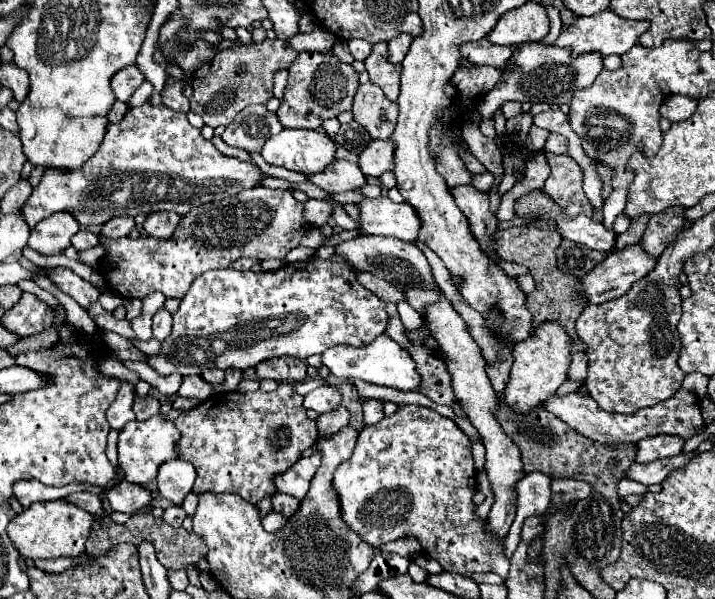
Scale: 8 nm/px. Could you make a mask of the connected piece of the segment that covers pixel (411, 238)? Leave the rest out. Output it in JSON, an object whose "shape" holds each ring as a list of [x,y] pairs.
{"shape":[[[387,196],[365,198],[357,204],[361,208],[361,228],[365,234],[397,236],[407,242],[415,242],[419,236],[419,214],[409,208],[407,202],[397,204]]]}

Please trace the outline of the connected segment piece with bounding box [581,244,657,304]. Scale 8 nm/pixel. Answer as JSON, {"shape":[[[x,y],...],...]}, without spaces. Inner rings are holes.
{"shape":[[[643,244],[611,252],[603,264],[595,266],[595,270],[581,280],[587,302],[603,304],[623,296],[637,280],[647,276],[655,264],[657,260],[643,252]]]}

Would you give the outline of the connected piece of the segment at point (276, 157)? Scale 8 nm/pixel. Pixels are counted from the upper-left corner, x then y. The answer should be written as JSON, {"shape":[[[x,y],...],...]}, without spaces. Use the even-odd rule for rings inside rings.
{"shape":[[[285,128],[277,136],[271,136],[261,156],[275,166],[287,170],[315,174],[323,172],[337,154],[335,140],[321,130],[291,130]]]}

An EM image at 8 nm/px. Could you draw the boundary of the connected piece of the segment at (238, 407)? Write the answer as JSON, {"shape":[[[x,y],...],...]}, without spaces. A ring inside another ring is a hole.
{"shape":[[[281,382],[281,384],[277,386],[277,390],[273,390],[273,392],[257,390],[257,392],[221,392],[221,394],[213,394],[211,398],[207,398],[205,402],[201,402],[199,406],[195,406],[193,410],[183,412],[183,414],[175,420],[175,426],[177,426],[177,430],[181,432],[181,438],[179,438],[179,444],[177,444],[177,446],[179,446],[179,450],[177,450],[177,452],[179,452],[179,458],[181,458],[181,460],[189,460],[189,462],[195,466],[195,470],[197,470],[197,480],[195,480],[193,490],[195,490],[197,494],[201,494],[201,492],[233,492],[233,494],[239,494],[241,498],[245,498],[247,502],[253,502],[253,504],[257,504],[263,496],[275,494],[273,476],[285,472],[291,464],[295,464],[295,462],[301,458],[301,452],[307,450],[307,448],[311,448],[311,446],[315,444],[315,440],[317,440],[317,424],[315,424],[315,420],[311,420],[311,418],[305,416],[303,396],[299,396],[299,394],[293,390],[293,386],[287,384],[287,382]]]}

